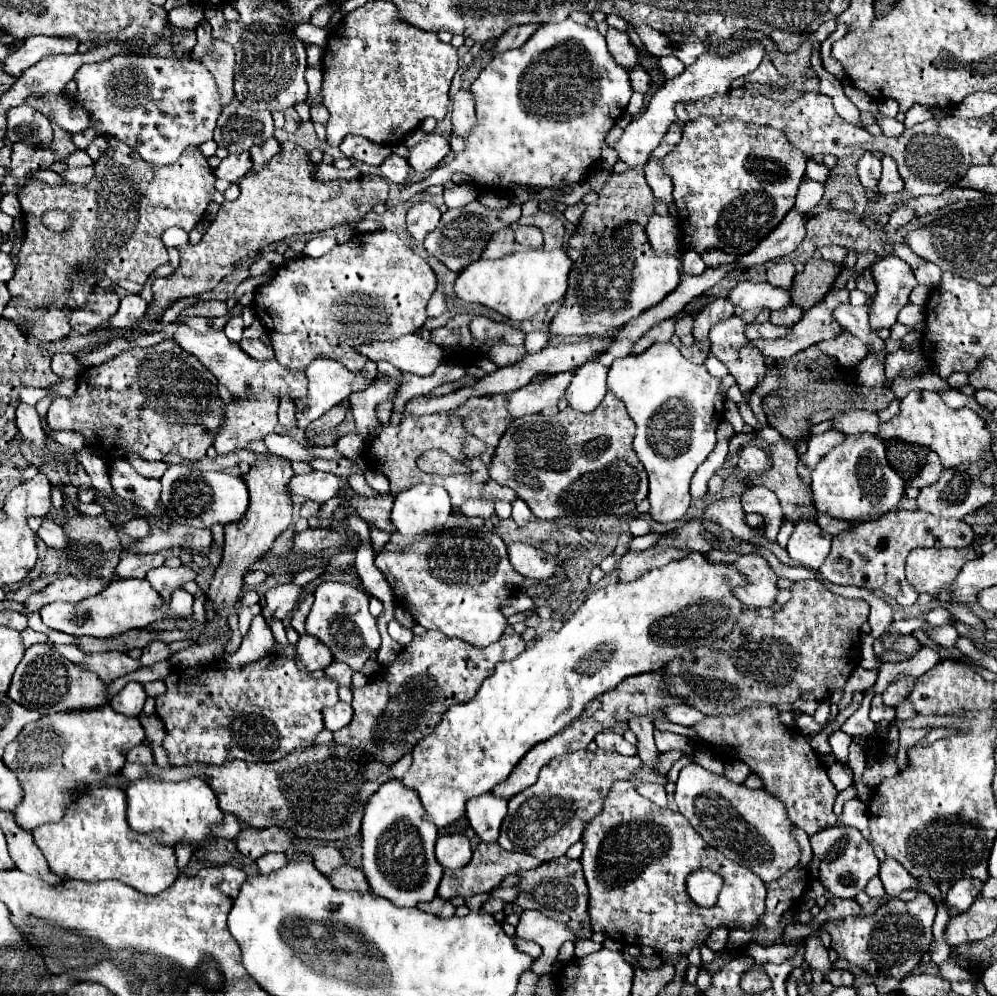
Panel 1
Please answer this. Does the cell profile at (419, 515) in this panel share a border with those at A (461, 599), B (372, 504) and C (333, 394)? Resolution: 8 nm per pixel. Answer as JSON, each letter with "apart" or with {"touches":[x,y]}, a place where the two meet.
{"A":{"touches":[427,533]},"B":{"touches":[389,515]},"C":"apart"}

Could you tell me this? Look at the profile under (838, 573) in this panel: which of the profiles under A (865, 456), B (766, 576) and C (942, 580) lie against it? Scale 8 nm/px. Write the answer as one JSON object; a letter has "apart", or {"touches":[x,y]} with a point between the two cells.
{"A":{"touches":[877,517]},"B":"apart","C":{"touches":[927,547]}}

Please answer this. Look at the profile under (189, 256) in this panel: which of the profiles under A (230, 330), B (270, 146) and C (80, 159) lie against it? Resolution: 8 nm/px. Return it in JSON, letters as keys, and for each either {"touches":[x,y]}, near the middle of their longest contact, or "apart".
{"A":"apart","B":{"touches":[269,161]},"C":"apart"}

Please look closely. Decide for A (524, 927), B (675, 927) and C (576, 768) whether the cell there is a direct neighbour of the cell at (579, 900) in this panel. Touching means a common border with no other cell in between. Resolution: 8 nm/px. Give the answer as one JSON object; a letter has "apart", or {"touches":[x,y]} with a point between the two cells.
{"A":{"touches":[552,919]},"B":{"touches":[588,896]},"C":{"touches":[554,858]}}

